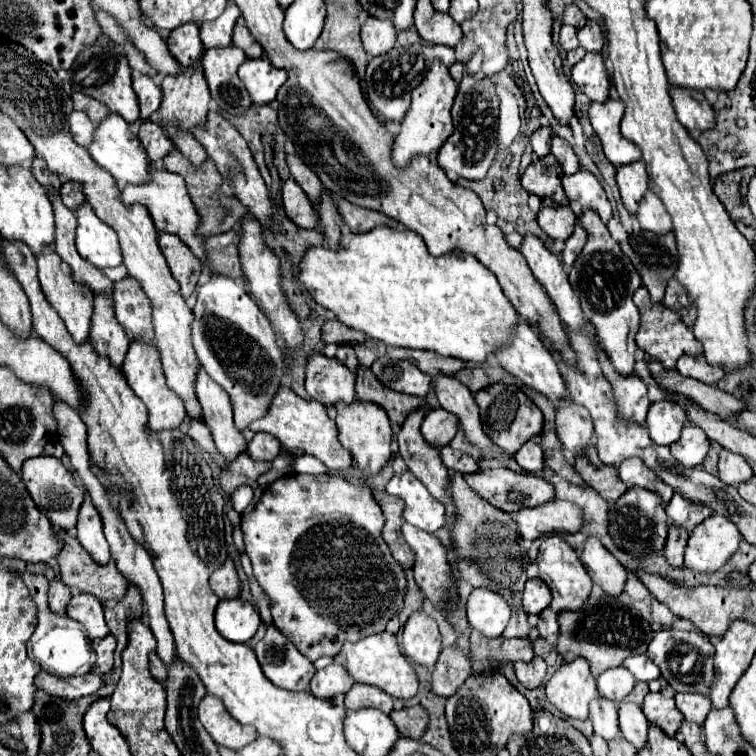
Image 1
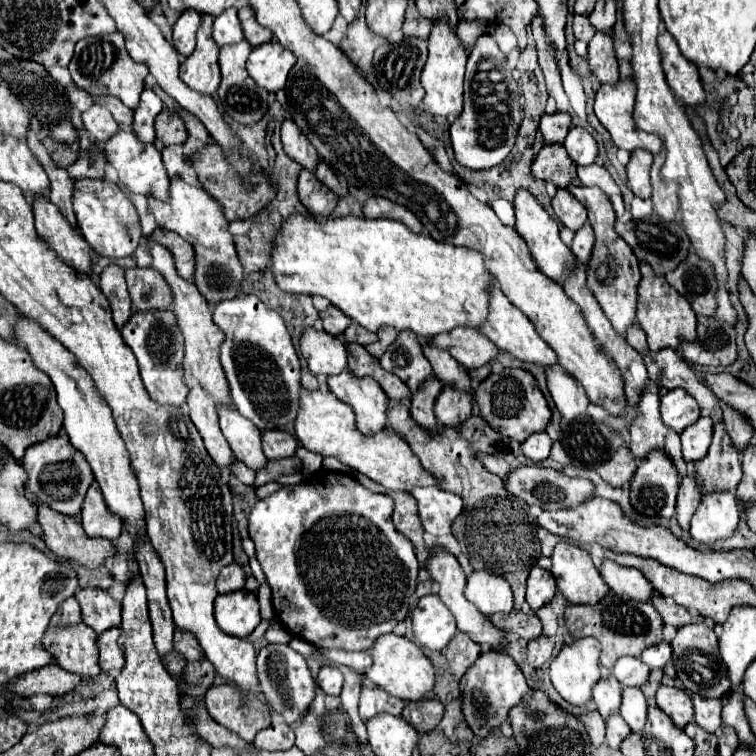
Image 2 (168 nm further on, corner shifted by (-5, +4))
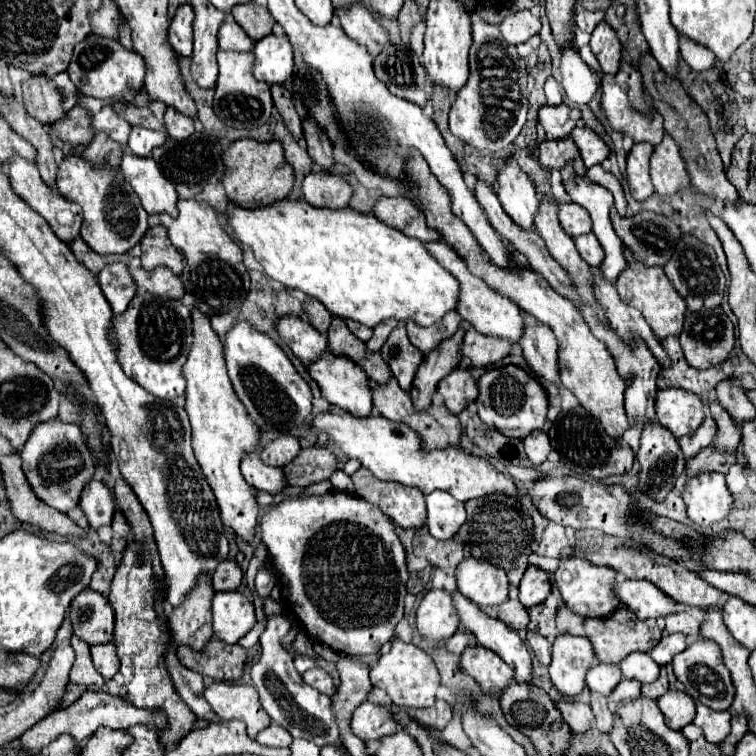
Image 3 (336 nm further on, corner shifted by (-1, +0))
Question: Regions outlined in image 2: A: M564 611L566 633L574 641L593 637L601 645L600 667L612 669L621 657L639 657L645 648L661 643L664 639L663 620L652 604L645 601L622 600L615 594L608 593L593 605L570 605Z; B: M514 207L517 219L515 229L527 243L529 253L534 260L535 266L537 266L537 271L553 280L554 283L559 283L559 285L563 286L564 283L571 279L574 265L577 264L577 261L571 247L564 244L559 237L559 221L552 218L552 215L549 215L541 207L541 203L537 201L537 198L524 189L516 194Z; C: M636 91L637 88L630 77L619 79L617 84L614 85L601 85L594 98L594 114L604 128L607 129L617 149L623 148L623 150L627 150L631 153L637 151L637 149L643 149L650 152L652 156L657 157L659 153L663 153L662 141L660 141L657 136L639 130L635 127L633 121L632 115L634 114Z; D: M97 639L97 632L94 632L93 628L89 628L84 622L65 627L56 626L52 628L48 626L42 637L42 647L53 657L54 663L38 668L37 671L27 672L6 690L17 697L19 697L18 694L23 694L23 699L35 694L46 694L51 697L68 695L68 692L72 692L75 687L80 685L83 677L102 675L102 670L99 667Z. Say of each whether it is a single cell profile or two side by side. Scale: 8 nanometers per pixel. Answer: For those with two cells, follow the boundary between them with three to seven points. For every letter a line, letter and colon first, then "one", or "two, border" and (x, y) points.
A: one
B: one
C: one
D: two, border (54, 663), (66, 671), (82, 677)

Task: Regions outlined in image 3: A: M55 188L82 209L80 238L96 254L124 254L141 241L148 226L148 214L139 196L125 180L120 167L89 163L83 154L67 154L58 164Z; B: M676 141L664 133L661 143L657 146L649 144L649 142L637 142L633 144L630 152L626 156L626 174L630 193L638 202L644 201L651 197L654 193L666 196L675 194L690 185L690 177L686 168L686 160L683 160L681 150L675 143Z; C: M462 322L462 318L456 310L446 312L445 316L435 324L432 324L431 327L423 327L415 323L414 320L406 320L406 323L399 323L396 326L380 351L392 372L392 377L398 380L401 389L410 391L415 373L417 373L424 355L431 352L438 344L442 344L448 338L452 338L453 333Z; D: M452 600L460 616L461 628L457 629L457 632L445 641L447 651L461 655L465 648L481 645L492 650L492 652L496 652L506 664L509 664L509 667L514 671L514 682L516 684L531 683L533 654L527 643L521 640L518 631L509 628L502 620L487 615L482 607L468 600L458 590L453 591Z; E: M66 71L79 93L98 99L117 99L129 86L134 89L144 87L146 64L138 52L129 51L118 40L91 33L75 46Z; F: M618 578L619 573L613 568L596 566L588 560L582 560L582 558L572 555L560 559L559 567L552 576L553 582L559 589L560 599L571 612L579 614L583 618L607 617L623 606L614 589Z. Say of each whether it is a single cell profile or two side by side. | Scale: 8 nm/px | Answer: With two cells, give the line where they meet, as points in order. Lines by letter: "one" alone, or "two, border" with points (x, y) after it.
A: one
B: two, border (654, 147), (649, 158), (649, 177), (655, 192)
C: two, border (406, 323), (405, 330), (408, 339), (423, 355)
D: two, border (461, 628), (466, 628), (474, 636), (478, 644)
E: one
F: one

